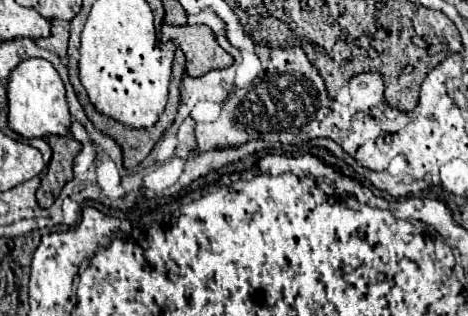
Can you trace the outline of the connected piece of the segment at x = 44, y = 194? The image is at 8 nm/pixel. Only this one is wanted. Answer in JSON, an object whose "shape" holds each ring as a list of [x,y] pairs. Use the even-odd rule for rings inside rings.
{"shape":[[[51,135],[47,143],[53,149],[53,157],[36,192],[36,199],[43,208],[49,208],[57,199],[54,197],[59,197],[63,185],[73,179],[73,159],[81,151],[81,143],[71,135]]]}

